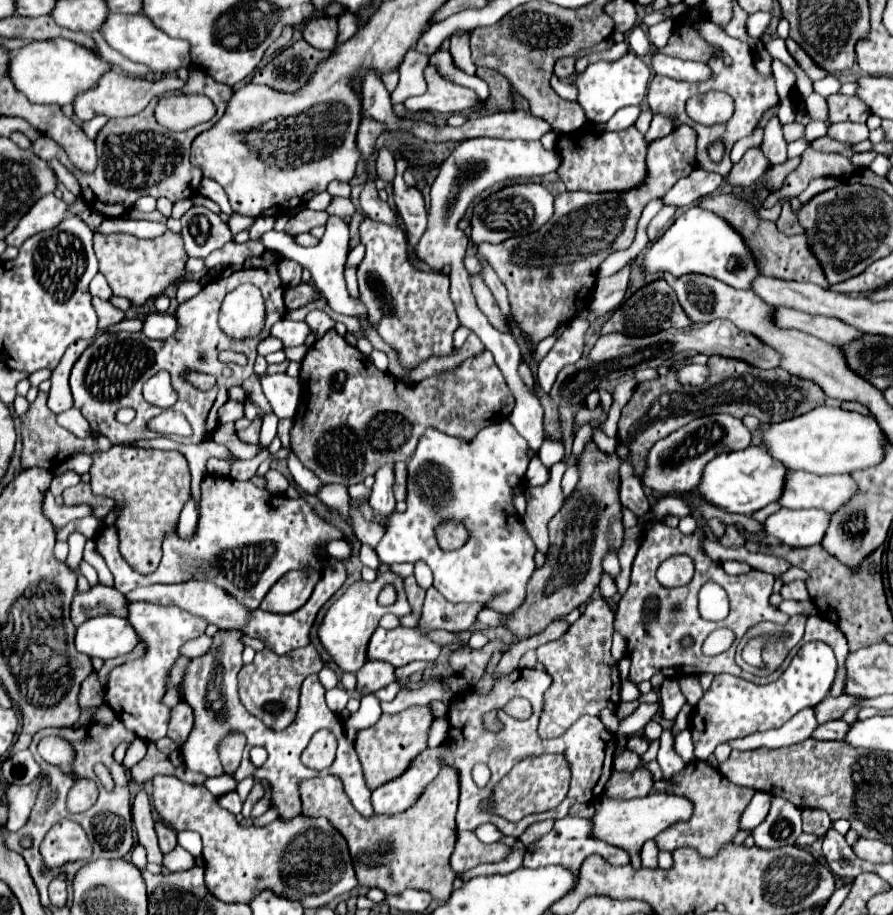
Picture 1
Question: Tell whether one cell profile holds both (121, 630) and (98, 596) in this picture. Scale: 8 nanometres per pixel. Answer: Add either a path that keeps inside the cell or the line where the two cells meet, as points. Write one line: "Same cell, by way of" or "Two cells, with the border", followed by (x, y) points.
Two cells, with the border (74, 627), (78, 627), (80, 624), (83, 624), (86, 620), (101, 615), (112, 615), (119, 616), (120, 618), (126, 618)

